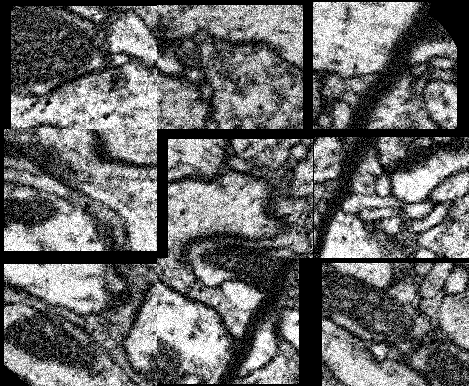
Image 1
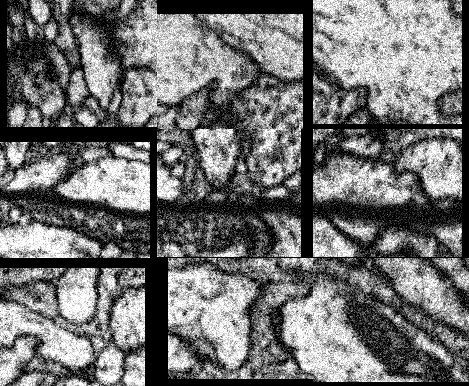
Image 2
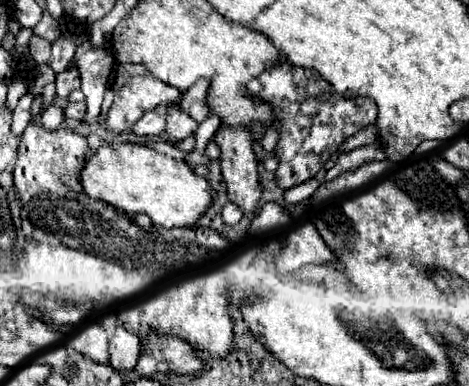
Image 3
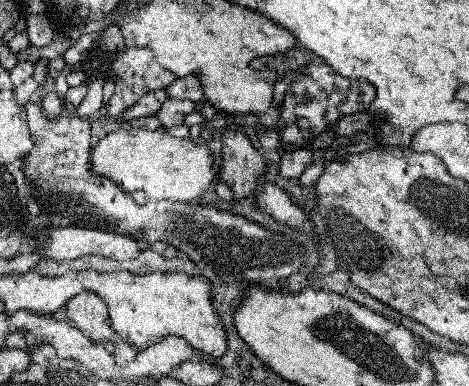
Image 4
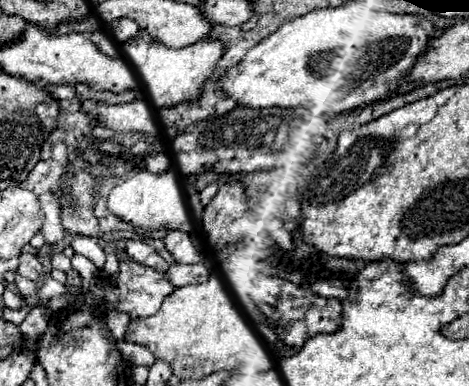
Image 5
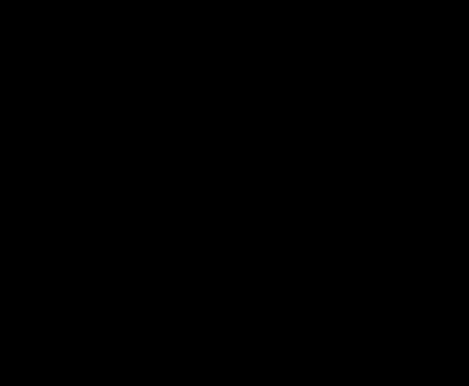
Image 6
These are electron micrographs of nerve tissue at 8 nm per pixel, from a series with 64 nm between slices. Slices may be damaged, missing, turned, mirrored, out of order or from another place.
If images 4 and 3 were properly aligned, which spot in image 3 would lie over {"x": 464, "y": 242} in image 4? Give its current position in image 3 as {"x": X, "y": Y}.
{"x": 450, "y": 233}

